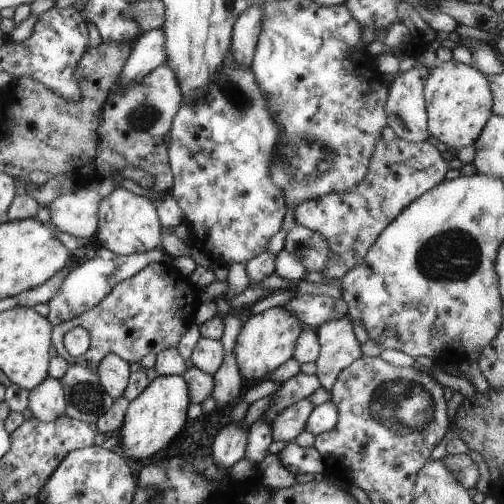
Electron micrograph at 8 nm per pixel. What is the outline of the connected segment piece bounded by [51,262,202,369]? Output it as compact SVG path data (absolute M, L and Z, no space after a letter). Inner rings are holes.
M153 262L137 272L133 277L127 278L112 287L112 292L107 294L96 306L88 312L78 315L75 319L63 322L53 327L51 339L57 348L57 356L61 356L68 364L82 364L86 368L95 369L100 360L107 354L117 354L131 365L132 362L141 362L148 354L158 354L167 348L176 347L186 328L193 324L195 312L202 303L199 299L197 288L191 285L184 276L171 263ZM81 326L90 333L90 348L81 357L73 357L65 348L64 335L72 328Z

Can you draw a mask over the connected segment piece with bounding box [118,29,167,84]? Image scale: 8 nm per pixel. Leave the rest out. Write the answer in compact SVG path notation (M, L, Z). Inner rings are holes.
M152 29L139 35L130 56L121 70L118 82L140 82L166 60L164 52L166 38L163 29Z

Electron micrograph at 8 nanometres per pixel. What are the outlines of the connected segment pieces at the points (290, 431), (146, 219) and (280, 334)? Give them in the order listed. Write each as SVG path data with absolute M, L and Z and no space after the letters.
M302 399L286 406L272 422L273 440L282 440L287 443L293 441L305 429L314 407L308 399Z
M121 184L100 201L99 223L93 246L104 247L114 254L131 255L148 252L160 246L163 240L161 222L153 202L136 188L125 188Z
M275 306L264 310L264 312L252 314L250 319L243 324L242 330L236 338L236 348L232 348L232 352L238 360L240 376L243 380L260 380L292 358L303 328L298 317L284 306Z

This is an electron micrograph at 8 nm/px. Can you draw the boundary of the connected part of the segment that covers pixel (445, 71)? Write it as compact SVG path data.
M455 59L438 62L430 70L424 86L429 133L437 138L441 148L458 151L476 142L486 122L493 115L490 80L483 72Z

